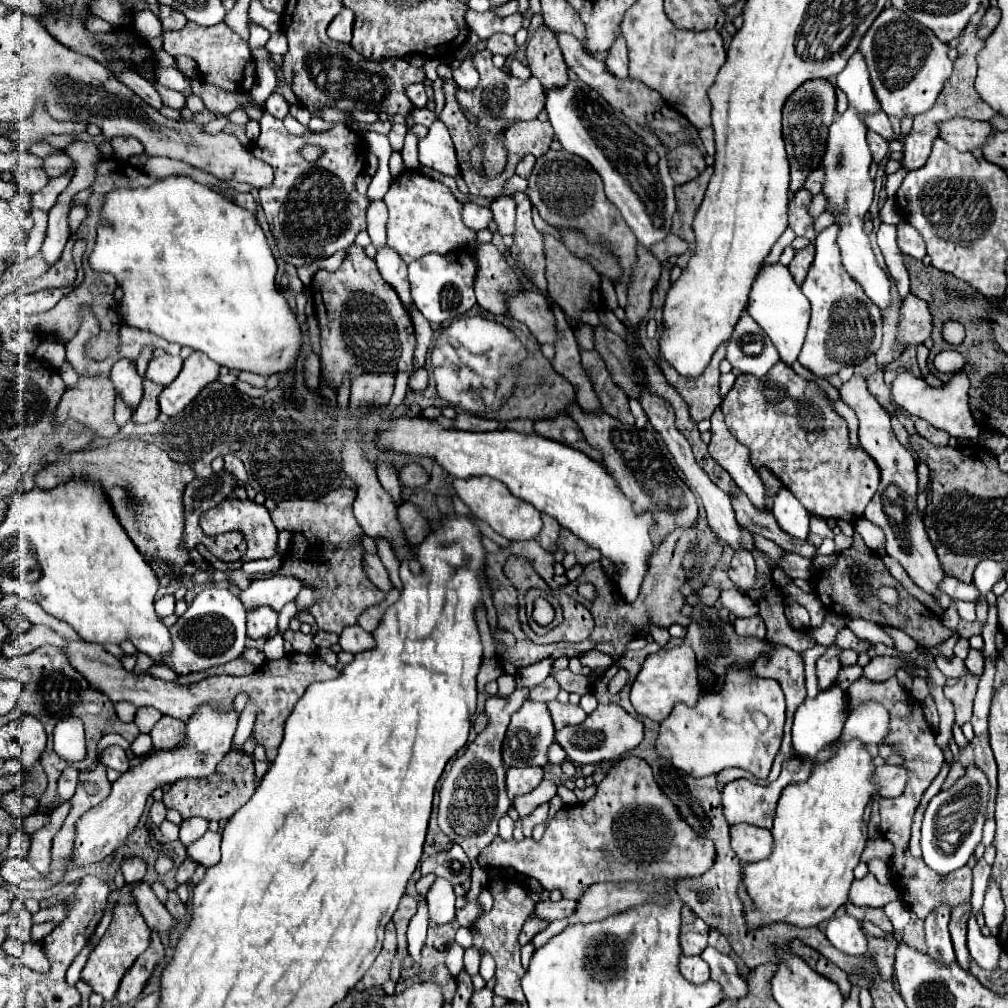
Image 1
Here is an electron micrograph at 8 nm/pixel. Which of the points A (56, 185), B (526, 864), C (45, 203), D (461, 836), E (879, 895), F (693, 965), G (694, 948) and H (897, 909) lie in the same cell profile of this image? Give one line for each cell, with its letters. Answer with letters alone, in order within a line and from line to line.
A C
B
D
E
F
G
H

